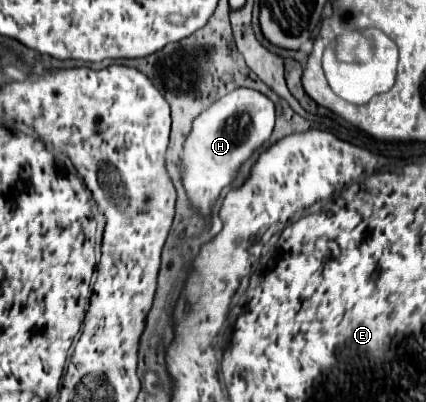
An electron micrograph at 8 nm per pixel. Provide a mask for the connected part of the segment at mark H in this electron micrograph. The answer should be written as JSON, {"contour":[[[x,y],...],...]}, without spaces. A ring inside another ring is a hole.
{"contour":[[[235,88],[193,122],[193,130],[185,142],[179,166],[189,200],[197,210],[201,210],[203,216],[209,216],[219,192],[231,184],[233,174],[237,174],[241,162],[247,160],[253,150],[269,140],[273,126],[273,102],[265,94],[251,88]]]}

